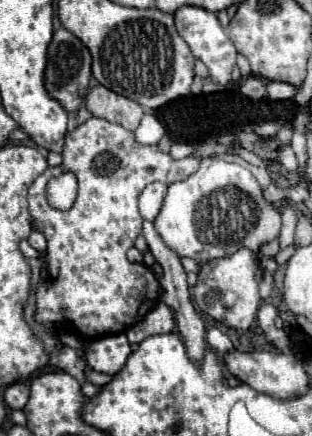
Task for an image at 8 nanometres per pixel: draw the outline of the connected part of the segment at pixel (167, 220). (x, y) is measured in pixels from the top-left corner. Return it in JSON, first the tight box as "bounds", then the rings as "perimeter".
{"bounds":[154,157,282,263],"perimeter":[[[210,157],[202,159],[200,169],[186,181],[168,187],[154,225],[166,245],[180,257],[208,263],[216,257],[230,257],[242,247],[258,253],[262,245],[278,237],[282,219],[272,203],[264,199],[258,181],[246,167],[228,163],[222,157]]]}

